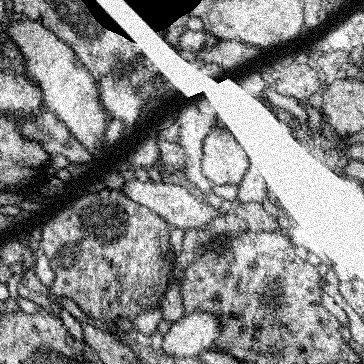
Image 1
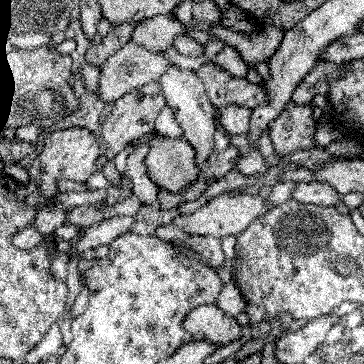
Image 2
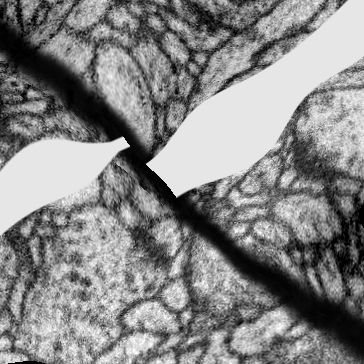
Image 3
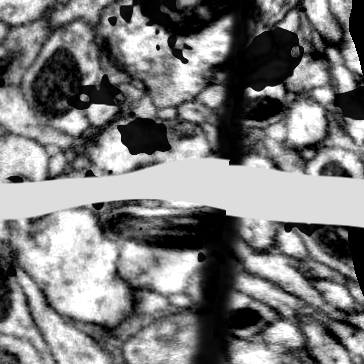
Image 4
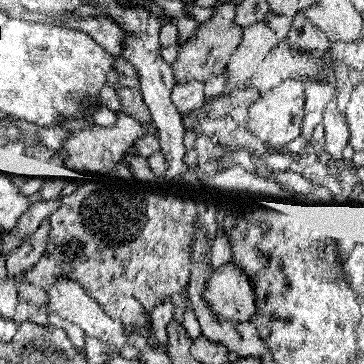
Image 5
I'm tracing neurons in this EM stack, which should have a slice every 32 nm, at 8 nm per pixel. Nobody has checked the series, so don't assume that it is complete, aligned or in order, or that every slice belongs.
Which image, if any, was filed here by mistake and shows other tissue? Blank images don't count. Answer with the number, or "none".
4

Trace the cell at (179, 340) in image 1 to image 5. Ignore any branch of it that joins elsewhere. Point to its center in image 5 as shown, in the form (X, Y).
(230, 294)

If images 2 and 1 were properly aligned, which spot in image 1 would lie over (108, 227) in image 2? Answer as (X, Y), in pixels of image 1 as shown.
(292, 227)

